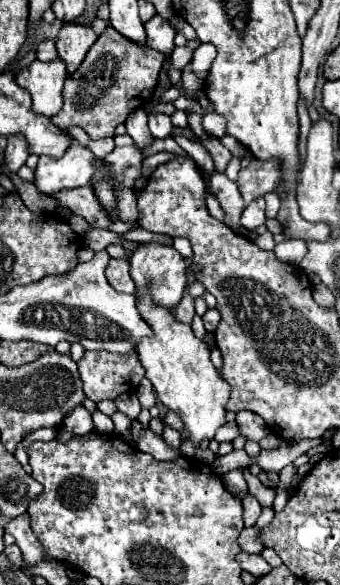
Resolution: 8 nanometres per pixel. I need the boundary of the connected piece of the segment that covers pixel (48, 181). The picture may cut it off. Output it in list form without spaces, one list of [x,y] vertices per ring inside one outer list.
[[[74,141],[60,159],[42,155],[34,171],[34,185],[44,195],[88,185],[92,179],[92,157],[90,149],[82,147],[78,141]]]

